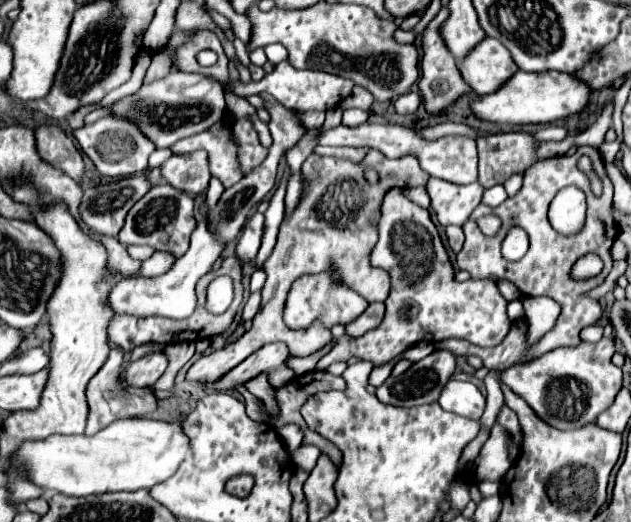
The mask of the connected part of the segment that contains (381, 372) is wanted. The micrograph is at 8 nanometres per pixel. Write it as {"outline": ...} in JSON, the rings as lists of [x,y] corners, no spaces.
{"outline":[[[396,356],[396,360],[392,360],[392,362],[386,362],[386,364],[380,364],[380,366],[376,366],[372,372],[370,372],[370,384],[372,386],[380,386],[388,376],[390,376],[390,372],[392,372],[392,368],[398,364],[402,360],[402,356]]]}

